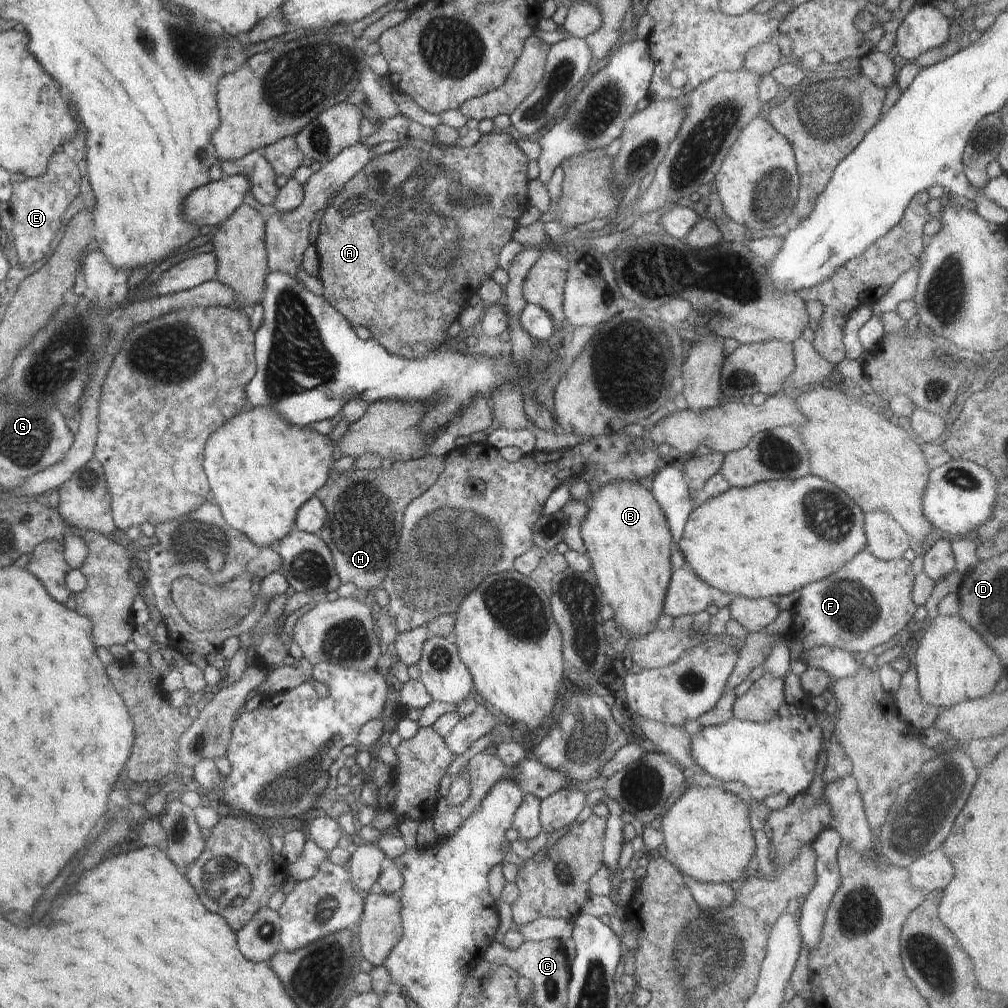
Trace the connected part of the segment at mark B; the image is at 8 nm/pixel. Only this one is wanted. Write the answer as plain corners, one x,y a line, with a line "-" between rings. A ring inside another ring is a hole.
610,480
608,484
599,486
592,497
593,502
580,528
587,548
586,556
591,562
590,570
595,574
596,582
602,590
604,603
610,604
610,608
614,610
614,619
618,626
636,639
653,631
656,620
662,614
666,590
670,586
674,569
671,566
671,532
662,508
652,492
639,480

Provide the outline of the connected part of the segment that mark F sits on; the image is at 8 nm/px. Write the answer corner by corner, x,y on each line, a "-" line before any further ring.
862,550
852,558
840,572
811,582
801,588
800,597
792,609
792,638
800,640
803,650
812,650
820,646
840,648
865,656
872,648
888,643
891,637
899,636
914,616
917,606
912,601
915,574
912,564
906,558
900,557
885,561
876,558
869,551

